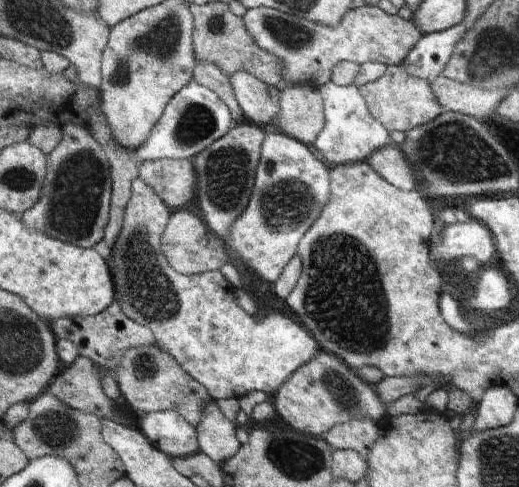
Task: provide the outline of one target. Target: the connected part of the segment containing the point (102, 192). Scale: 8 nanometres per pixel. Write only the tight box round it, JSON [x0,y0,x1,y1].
[19,124,112,249]

